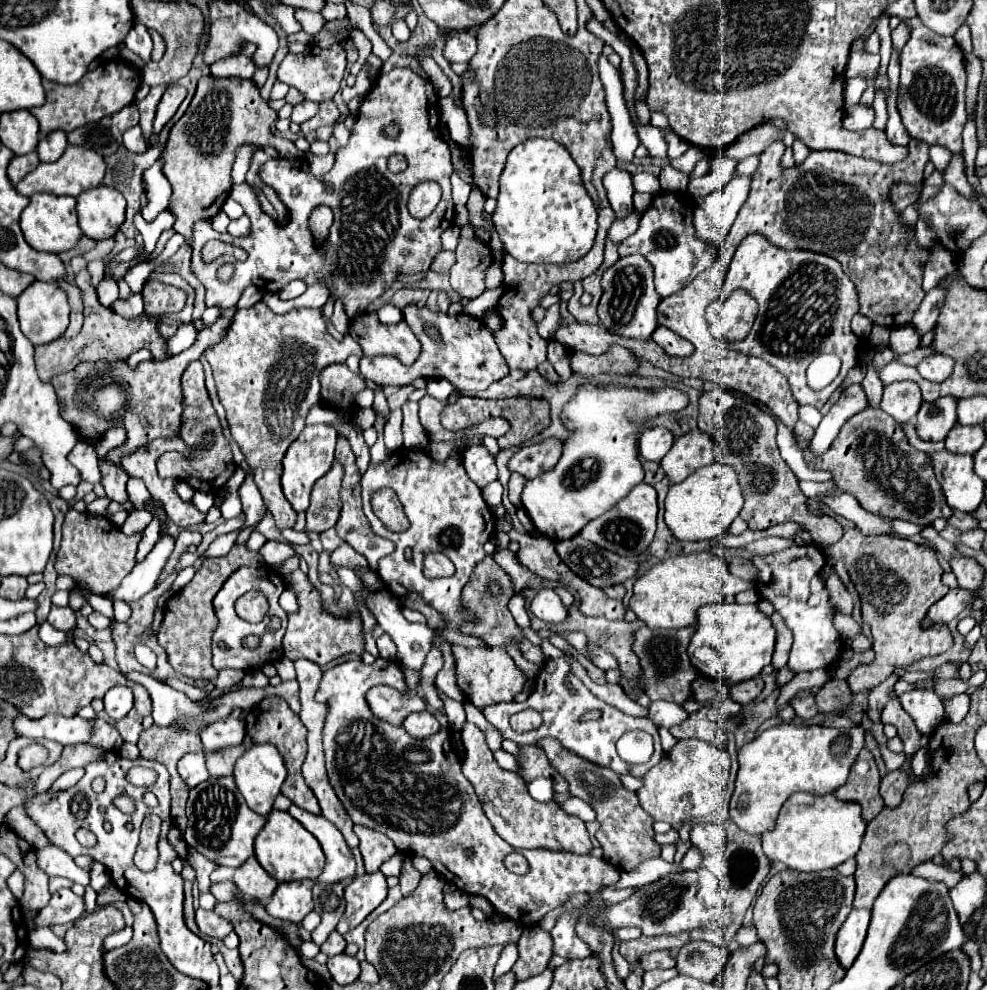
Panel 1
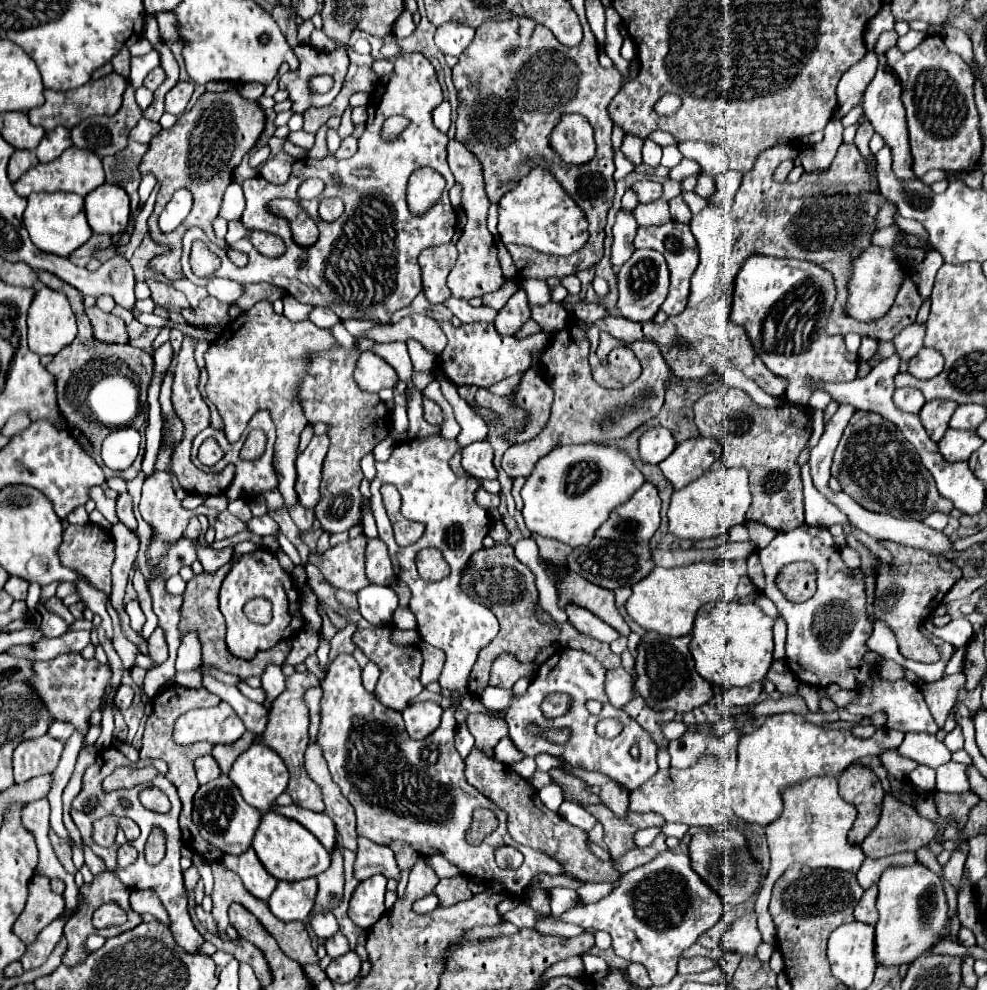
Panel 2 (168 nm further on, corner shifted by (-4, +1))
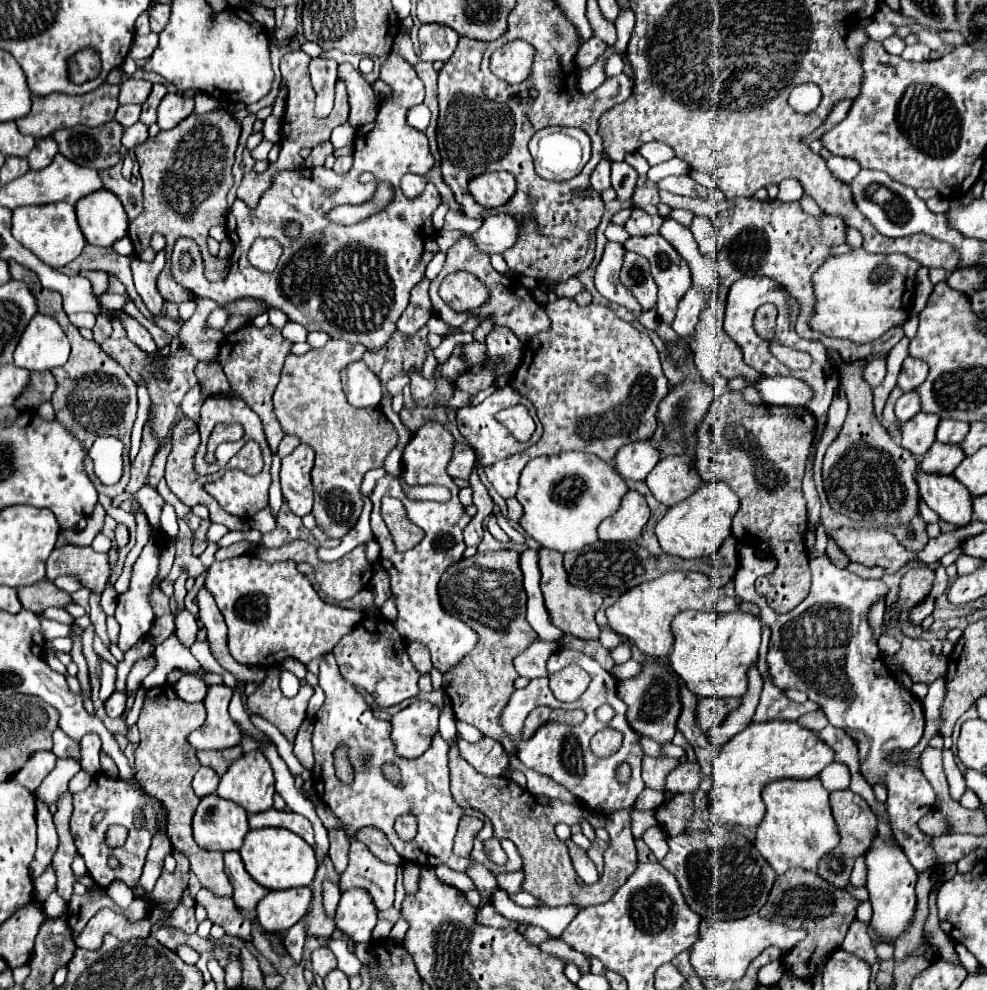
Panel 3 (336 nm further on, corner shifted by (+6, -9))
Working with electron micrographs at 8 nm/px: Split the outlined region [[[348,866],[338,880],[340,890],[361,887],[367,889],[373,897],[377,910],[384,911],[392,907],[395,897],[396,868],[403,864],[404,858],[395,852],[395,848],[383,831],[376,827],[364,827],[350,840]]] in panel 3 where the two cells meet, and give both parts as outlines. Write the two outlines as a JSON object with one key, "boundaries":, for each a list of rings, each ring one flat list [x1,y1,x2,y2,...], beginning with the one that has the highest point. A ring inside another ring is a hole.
{"boundaries":[[[364,827,364,829,355,834,354,839,358,839,358,841,364,843,367,849,384,863,396,865,397,868,404,862,404,858,395,852,395,848,393,848,385,833,376,827]],[[354,838,350,840,348,857,348,866,337,884,340,890,365,888,379,912,390,909,395,897,396,865,380,861,364,843]]]}

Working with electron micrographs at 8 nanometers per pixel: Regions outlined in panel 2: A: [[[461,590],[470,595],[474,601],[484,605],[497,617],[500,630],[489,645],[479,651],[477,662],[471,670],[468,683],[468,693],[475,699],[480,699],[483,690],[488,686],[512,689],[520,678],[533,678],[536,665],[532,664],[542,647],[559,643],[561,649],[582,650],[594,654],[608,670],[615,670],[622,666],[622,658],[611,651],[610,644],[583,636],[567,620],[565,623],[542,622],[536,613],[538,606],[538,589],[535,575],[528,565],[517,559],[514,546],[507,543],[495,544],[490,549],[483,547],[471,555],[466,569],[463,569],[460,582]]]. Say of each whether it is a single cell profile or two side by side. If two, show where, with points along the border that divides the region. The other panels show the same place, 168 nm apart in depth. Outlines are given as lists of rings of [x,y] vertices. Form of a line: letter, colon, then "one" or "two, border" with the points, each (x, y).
A: two, border (531, 663), (524, 663), (512, 654), (502, 652), (491, 662), (490, 685)

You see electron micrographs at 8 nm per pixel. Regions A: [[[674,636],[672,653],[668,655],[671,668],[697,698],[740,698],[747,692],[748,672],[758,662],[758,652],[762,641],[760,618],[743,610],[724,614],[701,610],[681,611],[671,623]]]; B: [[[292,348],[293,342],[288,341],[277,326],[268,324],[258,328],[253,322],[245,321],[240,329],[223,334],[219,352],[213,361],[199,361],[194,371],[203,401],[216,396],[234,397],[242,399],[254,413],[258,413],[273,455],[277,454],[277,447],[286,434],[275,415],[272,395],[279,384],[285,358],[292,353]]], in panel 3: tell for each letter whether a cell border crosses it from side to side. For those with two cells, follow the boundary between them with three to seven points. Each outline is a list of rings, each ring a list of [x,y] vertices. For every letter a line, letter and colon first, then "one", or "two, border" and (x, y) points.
A: one
B: one

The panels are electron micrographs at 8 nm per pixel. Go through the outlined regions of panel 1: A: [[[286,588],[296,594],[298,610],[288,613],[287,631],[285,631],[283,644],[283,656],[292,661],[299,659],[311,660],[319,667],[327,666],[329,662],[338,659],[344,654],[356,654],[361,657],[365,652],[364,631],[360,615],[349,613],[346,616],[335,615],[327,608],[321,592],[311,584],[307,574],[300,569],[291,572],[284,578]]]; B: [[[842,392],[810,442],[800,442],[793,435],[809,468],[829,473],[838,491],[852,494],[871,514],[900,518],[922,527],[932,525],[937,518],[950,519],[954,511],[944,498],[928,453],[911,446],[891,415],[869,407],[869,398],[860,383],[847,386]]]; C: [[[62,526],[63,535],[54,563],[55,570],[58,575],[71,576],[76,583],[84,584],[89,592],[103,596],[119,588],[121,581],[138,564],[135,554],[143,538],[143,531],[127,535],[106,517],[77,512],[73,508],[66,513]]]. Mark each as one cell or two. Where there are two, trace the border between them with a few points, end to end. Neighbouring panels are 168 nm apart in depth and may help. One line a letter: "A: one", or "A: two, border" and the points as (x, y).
A: one
B: two, border (869, 407), (855, 413), (840, 428), (823, 453), (817, 456), (811, 450), (810, 441)
C: one

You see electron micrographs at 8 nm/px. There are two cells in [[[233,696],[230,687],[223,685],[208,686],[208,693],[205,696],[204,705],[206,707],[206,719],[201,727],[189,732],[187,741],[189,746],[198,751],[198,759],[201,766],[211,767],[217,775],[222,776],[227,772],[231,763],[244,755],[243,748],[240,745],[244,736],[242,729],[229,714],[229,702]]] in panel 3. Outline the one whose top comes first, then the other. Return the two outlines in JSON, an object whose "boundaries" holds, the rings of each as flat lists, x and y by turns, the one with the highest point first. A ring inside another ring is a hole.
{"boundaries":[[[224,684,208,686,204,700,206,719,201,727,189,732,189,746,203,751,229,749,241,744,242,729,231,719,228,710,232,696,232,689]],[[241,745,223,750,198,751,200,765,211,767,212,771,215,771,215,773,220,776,227,772,227,768,231,766,233,761,243,755,244,752]]]}

